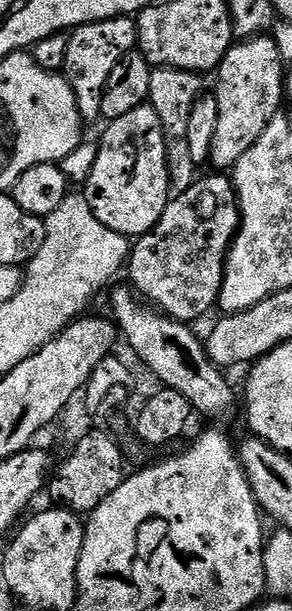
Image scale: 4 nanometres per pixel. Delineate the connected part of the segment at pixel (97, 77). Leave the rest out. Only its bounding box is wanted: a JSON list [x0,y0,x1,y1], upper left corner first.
[62,16,136,121]

